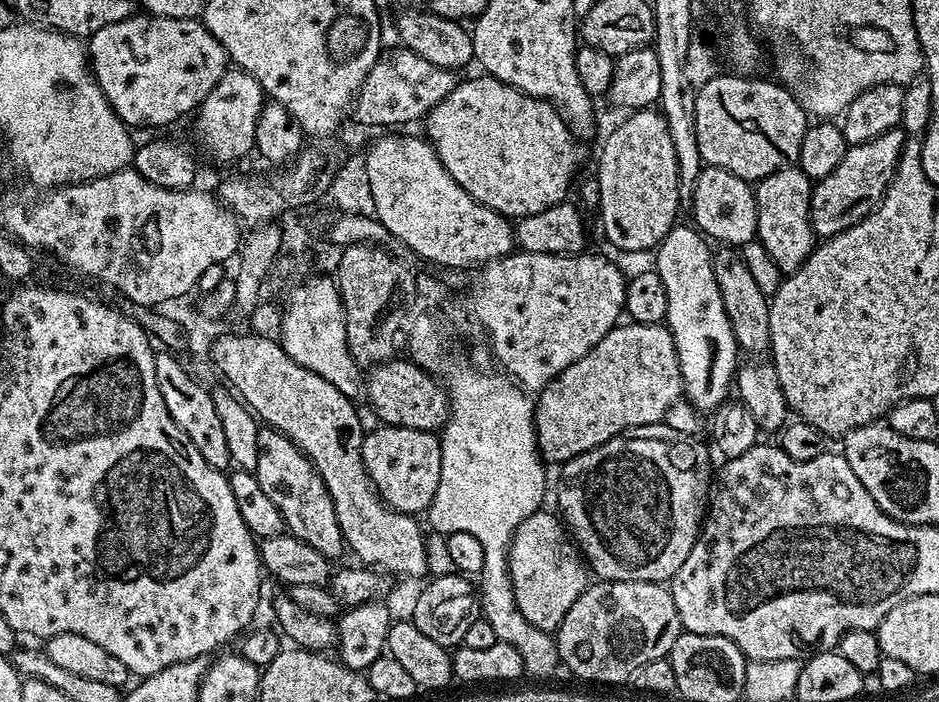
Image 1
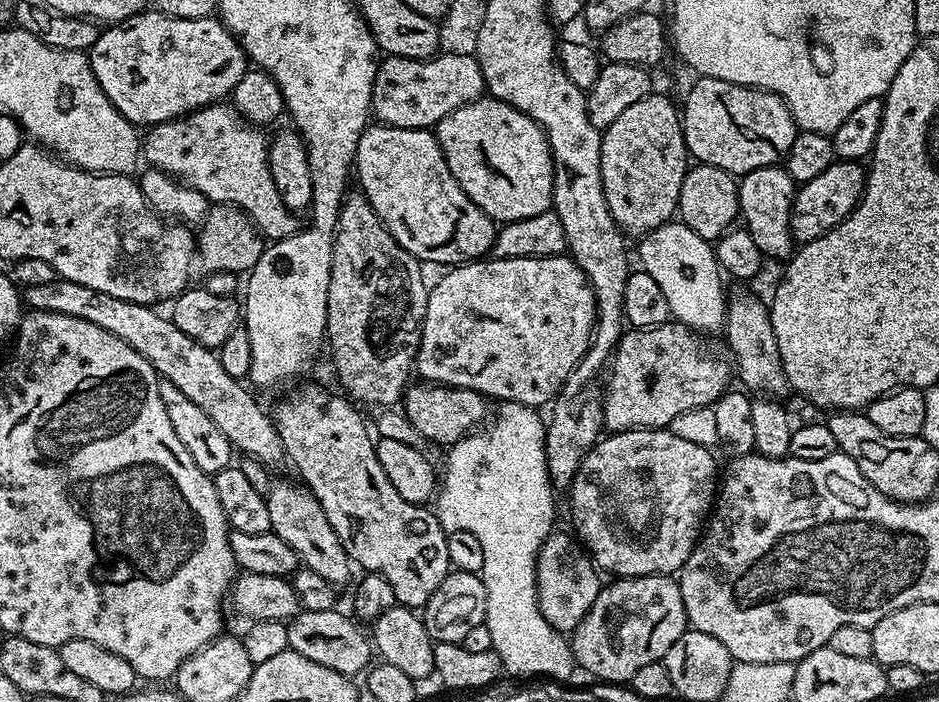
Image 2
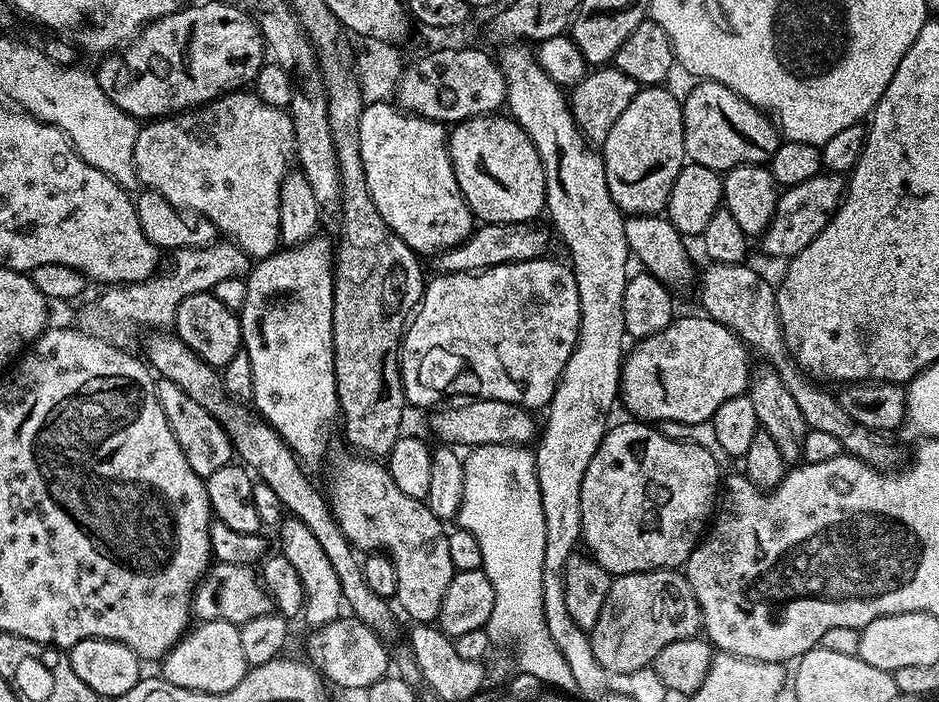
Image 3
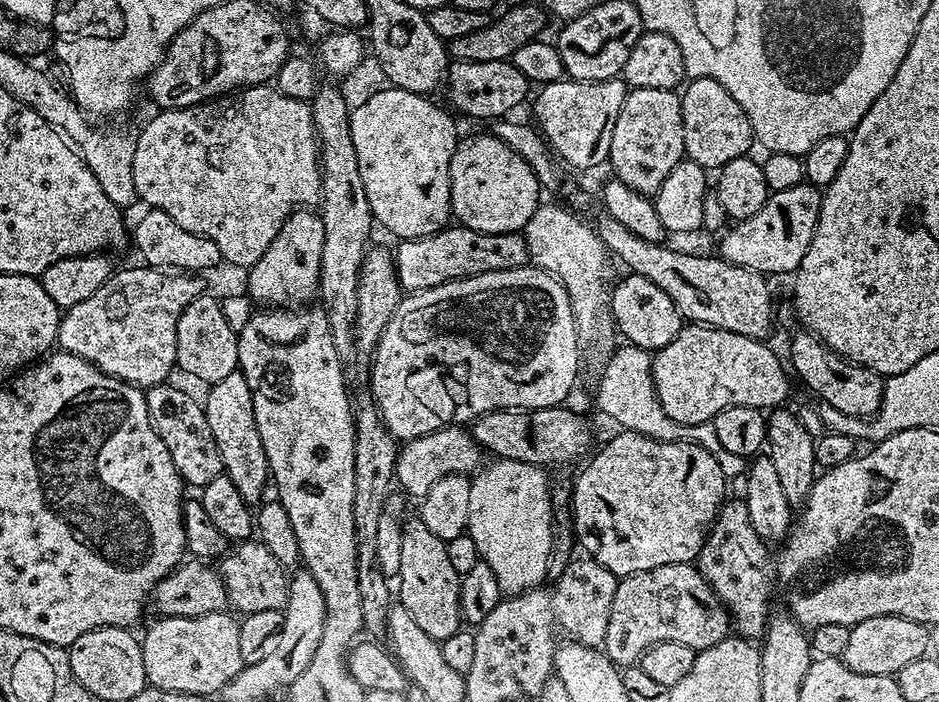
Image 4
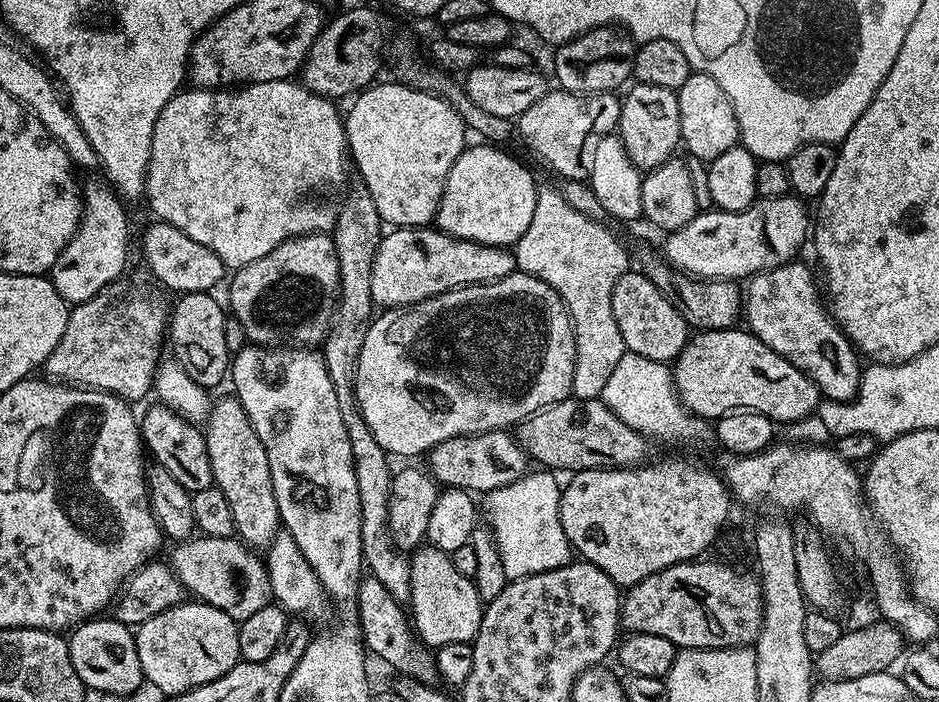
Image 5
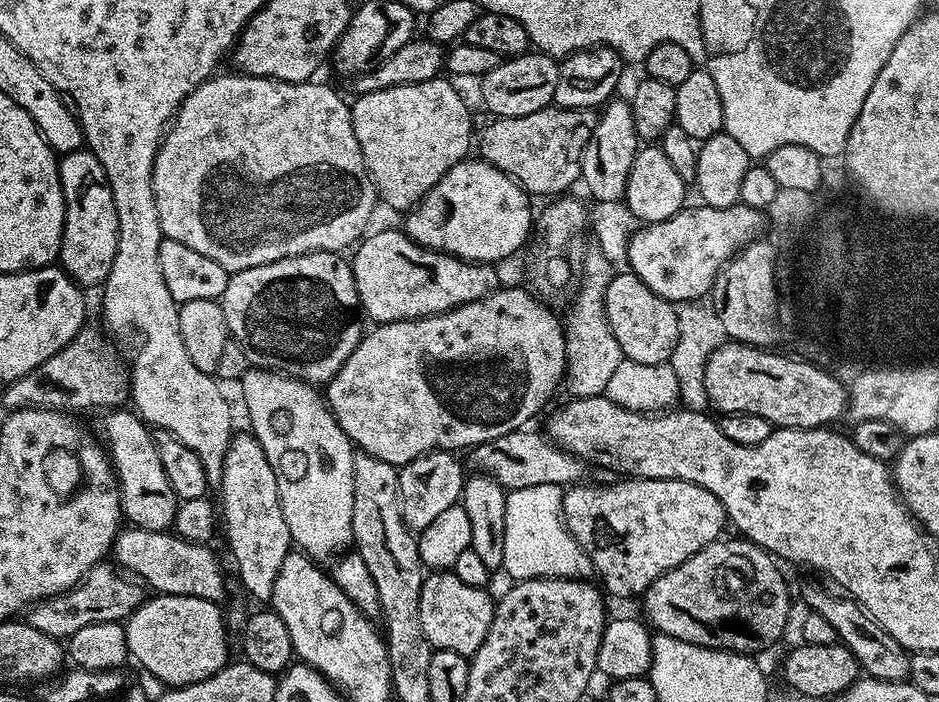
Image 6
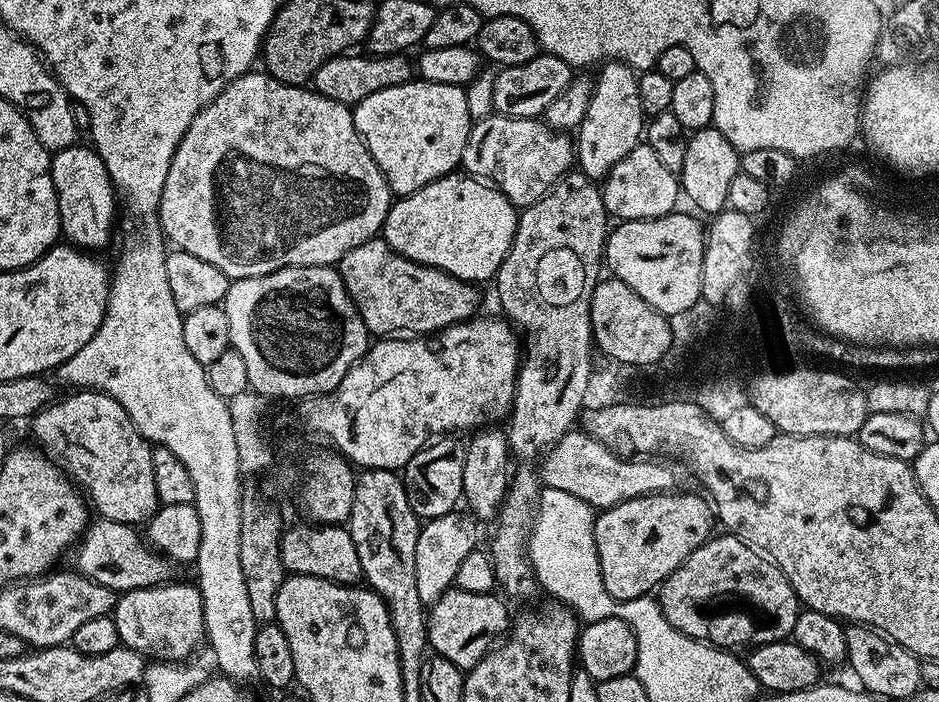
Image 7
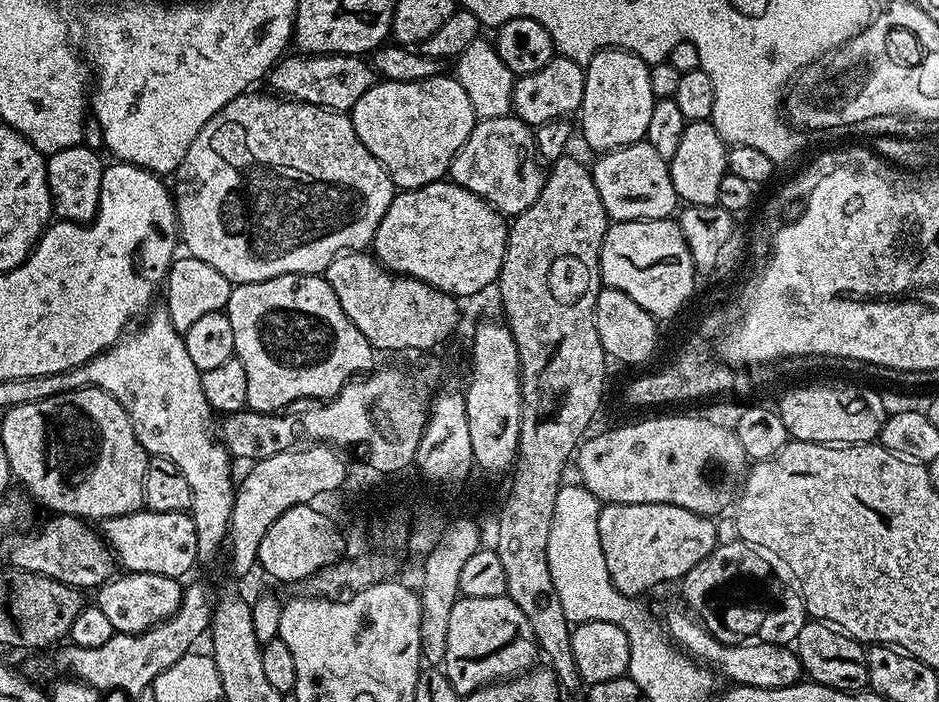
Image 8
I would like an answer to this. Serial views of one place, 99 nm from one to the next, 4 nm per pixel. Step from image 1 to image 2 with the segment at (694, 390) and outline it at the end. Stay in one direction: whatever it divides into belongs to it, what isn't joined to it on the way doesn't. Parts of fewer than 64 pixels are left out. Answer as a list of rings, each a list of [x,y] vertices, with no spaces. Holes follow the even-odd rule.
[[[679,222],[658,226],[653,232],[639,237],[638,244],[639,267],[646,274],[650,274],[654,282],[658,282],[672,311],[671,319],[694,332],[719,333],[724,327],[726,287],[724,288],[725,281],[722,279],[720,263],[716,261],[713,245]]]

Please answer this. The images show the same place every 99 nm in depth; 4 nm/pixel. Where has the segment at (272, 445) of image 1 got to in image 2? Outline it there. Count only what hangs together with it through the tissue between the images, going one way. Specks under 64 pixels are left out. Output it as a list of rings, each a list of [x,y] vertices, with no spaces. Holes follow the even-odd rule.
[[[277,479],[268,492],[266,499],[270,510],[271,532],[290,545],[294,554],[298,554],[303,567],[314,570],[314,574],[318,574],[318,578],[322,578],[327,584],[341,586],[348,579],[351,581],[354,565],[349,560],[338,534],[334,534],[334,526],[330,526],[330,521],[326,519],[326,514],[314,494],[303,483],[295,483]]]

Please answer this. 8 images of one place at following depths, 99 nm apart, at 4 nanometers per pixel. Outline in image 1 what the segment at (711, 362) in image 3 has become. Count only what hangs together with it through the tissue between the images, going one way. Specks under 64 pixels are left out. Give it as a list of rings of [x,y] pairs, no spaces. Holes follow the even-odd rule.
[[[621,322],[608,331],[598,346],[578,358],[578,362],[566,366],[562,374],[539,389],[537,396],[540,397],[534,400],[536,451],[540,459],[549,465],[563,465],[564,461],[604,444],[627,428],[661,423],[670,406],[682,399],[683,391],[684,379],[680,373],[678,350],[668,327],[664,324]]]

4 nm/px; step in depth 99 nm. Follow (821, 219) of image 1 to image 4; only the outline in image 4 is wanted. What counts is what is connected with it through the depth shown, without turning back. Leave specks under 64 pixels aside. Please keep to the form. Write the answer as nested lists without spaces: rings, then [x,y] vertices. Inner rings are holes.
[[[807,182],[790,186],[790,190],[771,193],[758,214],[735,221],[719,237],[719,255],[732,264],[767,274],[769,277],[780,276],[783,272],[795,273],[802,258],[806,258],[806,250],[812,241],[820,217],[821,199],[821,189]]]

